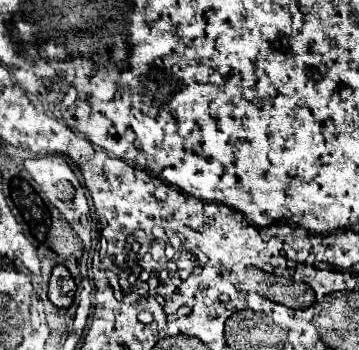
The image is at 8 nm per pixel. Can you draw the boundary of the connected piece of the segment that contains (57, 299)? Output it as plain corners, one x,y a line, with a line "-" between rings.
56,265
52,269
52,277
50,277
48,299
60,309
68,309
74,301
74,293
76,293
76,283
74,283
70,271
64,265

